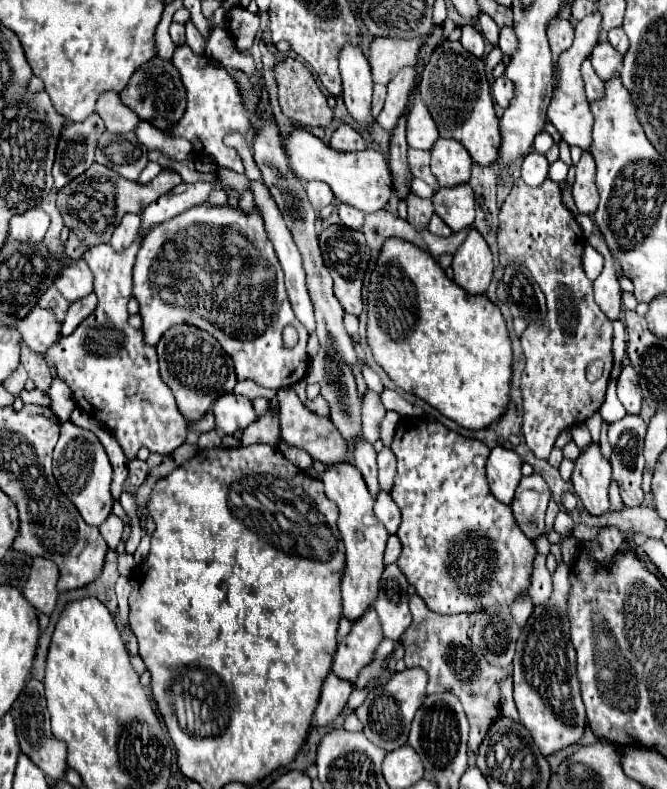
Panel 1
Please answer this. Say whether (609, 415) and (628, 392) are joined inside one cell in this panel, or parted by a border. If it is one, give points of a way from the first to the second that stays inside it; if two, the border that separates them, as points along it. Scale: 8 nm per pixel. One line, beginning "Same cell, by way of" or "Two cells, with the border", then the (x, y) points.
Two cells, with the border (617, 381), (617, 395), (619, 401), (621, 401), (623, 407), (625, 407), (628, 414)

